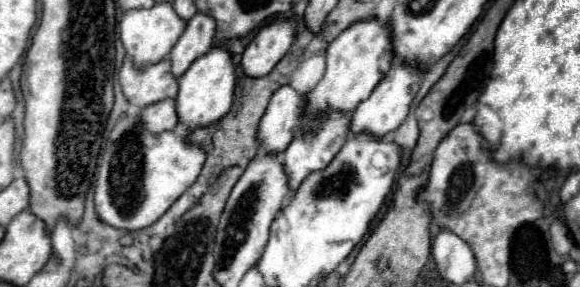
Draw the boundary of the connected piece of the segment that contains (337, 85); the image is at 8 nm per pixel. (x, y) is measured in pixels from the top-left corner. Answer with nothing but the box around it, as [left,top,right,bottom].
[307,18,395,116]

